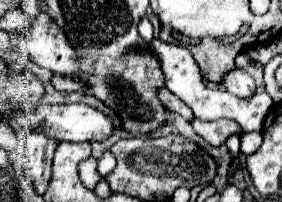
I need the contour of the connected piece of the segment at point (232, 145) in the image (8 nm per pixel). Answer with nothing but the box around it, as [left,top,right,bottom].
[226,134,241,170]

